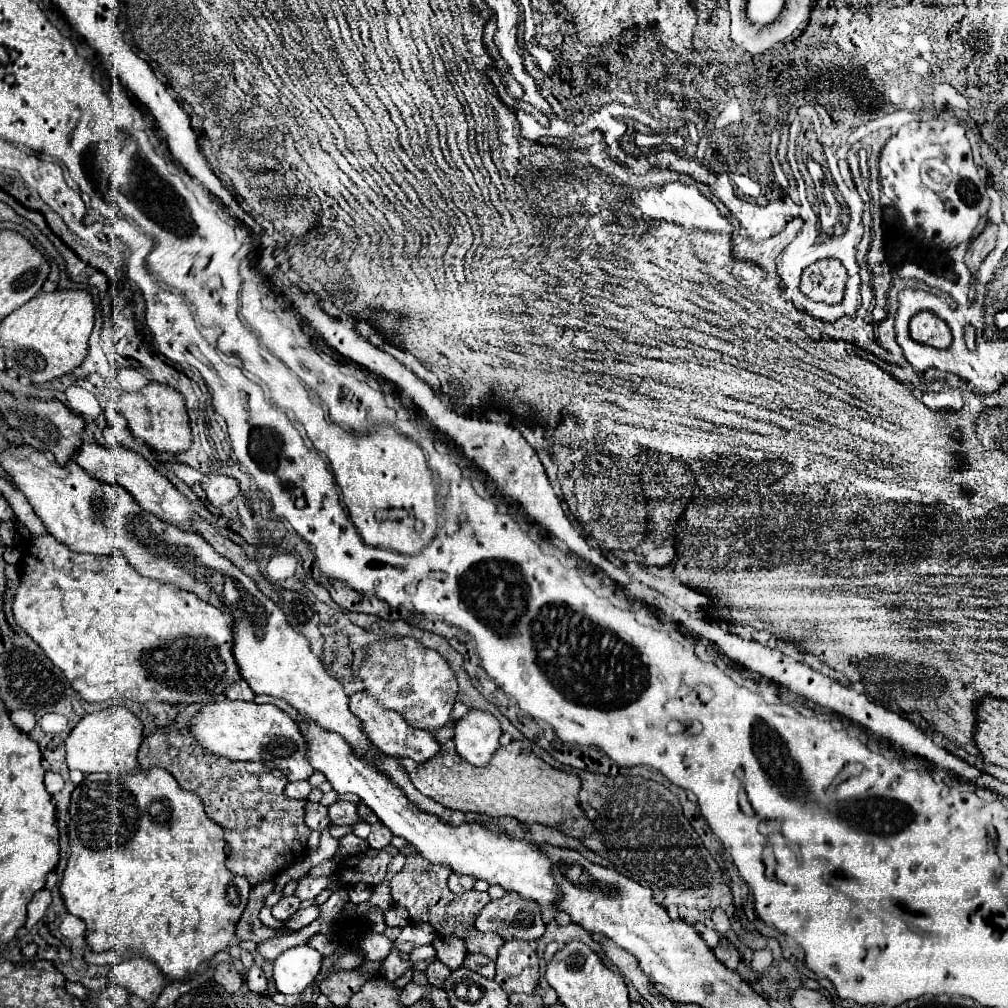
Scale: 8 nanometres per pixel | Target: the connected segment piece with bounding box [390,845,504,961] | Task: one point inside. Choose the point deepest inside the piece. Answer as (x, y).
(420, 887)

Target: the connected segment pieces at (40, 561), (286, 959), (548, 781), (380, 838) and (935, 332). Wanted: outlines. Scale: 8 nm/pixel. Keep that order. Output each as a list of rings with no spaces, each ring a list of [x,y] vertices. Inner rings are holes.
[[[44,535],[40,539],[32,539],[30,541],[30,549],[24,551],[24,557],[20,561],[20,587],[16,589],[14,595],[14,619],[16,623],[42,647],[42,651],[46,653],[46,657],[58,667],[62,669],[62,673],[66,675],[66,679],[70,681],[70,685],[80,693],[80,697],[88,703],[104,703],[110,699],[126,699],[126,701],[138,701],[138,703],[148,703],[148,701],[156,701],[156,703],[214,703],[220,697],[224,697],[226,689],[240,681],[242,675],[238,671],[238,663],[234,659],[232,653],[232,625],[234,625],[234,617],[212,607],[210,603],[204,603],[202,599],[194,597],[194,593],[188,591],[178,591],[176,587],[170,585],[162,585],[162,583],[154,583],[142,575],[138,575],[134,571],[134,567],[130,567],[124,559],[124,555],[118,551],[114,555],[108,555],[106,559],[98,559],[94,555],[74,555],[68,547],[64,547],[62,543],[58,543],[52,535]]]
[[[300,945],[284,951],[274,961],[276,989],[286,995],[302,993],[316,979],[320,971],[320,959],[322,955],[308,945]]]
[[[512,741],[494,753],[490,767],[472,767],[456,751],[454,743],[442,745],[442,755],[434,763],[420,765],[414,761],[400,761],[408,771],[416,789],[444,807],[462,813],[484,813],[490,817],[514,817],[524,825],[548,825],[570,837],[588,837],[594,833],[592,821],[586,817],[578,801],[582,781],[578,775],[560,771],[536,757],[522,741]]]
[[[384,825],[372,827],[372,833],[368,835],[368,843],[372,849],[384,849],[386,845],[390,845],[390,841],[392,841],[392,833],[388,827],[384,827]]]
[[[920,311],[910,319],[910,335],[918,343],[938,349],[946,349],[952,339],[946,321],[942,321],[932,311]]]

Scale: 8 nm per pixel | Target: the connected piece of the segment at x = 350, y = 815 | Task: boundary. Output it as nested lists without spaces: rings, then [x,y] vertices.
[[[336,801],[334,805],[328,807],[328,817],[334,825],[354,825],[360,821],[356,813],[356,805],[348,801]]]

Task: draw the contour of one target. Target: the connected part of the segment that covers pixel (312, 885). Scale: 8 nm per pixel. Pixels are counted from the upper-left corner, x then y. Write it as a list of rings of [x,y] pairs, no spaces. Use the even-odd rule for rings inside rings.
[[[304,877],[304,879],[300,879],[298,881],[298,887],[296,887],[296,891],[294,891],[294,895],[298,897],[298,899],[302,899],[302,901],[306,901],[306,899],[314,899],[320,891],[324,891],[326,887],[330,885],[330,879],[328,877]]]

